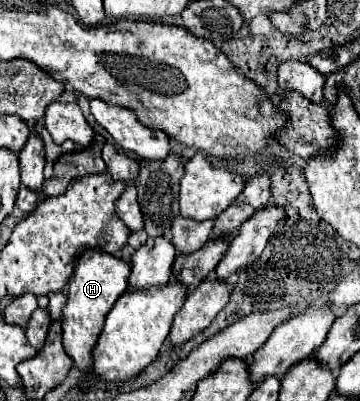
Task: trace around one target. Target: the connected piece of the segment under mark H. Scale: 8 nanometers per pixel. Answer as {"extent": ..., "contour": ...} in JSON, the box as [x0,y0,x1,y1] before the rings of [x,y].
{"extent":[63,250,131,374],"contour":[[[87,250],[81,254],[75,272],[67,284],[67,304],[63,308],[63,346],[73,366],[83,374],[93,372],[93,348],[99,340],[105,316],[117,302],[117,298],[127,290],[131,266],[101,250]]]}

